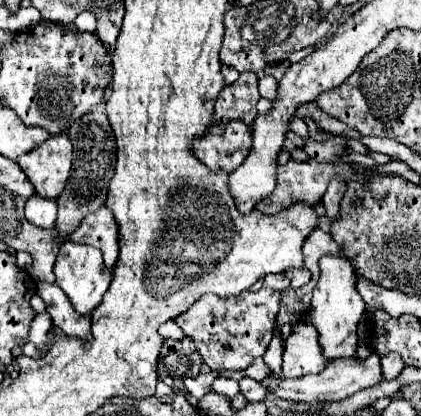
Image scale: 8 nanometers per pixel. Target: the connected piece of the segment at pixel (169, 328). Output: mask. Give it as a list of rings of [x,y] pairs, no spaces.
[[[174,321],[164,323],[164,325],[160,327],[160,335],[162,335],[164,339],[184,339],[184,337],[186,337],[184,331],[182,331]]]

